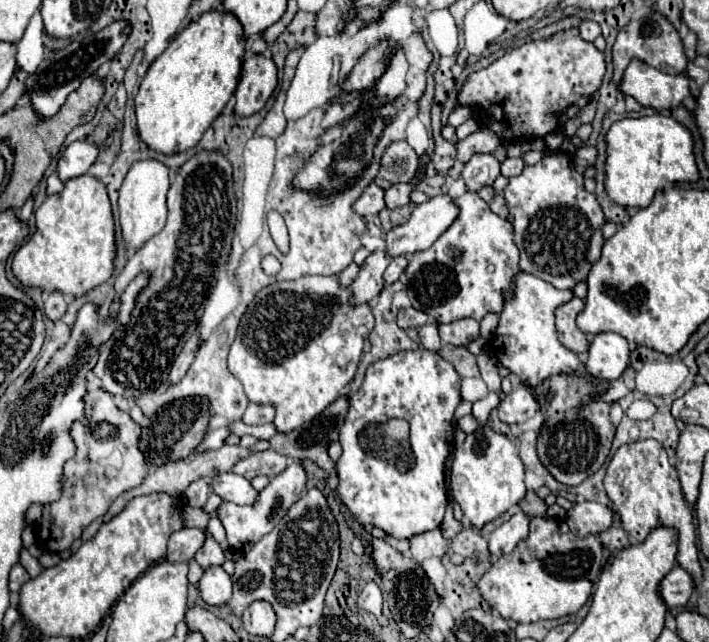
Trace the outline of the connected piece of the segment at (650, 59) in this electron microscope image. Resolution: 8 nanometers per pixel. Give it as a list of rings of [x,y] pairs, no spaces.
[[[649,12],[649,14],[641,16],[639,20],[629,22],[617,34],[617,40],[615,40],[615,46],[613,46],[613,82],[615,82],[617,88],[621,86],[625,68],[635,58],[653,66],[653,68],[657,68],[657,70],[661,70],[661,72],[667,72],[667,74],[685,74],[687,64],[689,64],[689,58],[683,52],[683,42],[679,38],[677,30],[659,12]]]

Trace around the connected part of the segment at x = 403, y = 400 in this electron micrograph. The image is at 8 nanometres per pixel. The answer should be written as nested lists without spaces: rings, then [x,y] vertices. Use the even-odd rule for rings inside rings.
[[[405,350],[389,358],[383,358],[367,368],[363,386],[351,396],[351,408],[339,432],[343,454],[337,460],[337,474],[339,474],[337,494],[361,524],[369,522],[385,530],[393,538],[411,538],[415,534],[433,530],[443,522],[443,512],[447,506],[447,492],[443,480],[445,460],[453,448],[455,438],[453,414],[459,402],[461,402],[461,376],[457,376],[453,364],[449,364],[435,352]],[[389,416],[405,416],[409,424],[399,418],[389,420]]]

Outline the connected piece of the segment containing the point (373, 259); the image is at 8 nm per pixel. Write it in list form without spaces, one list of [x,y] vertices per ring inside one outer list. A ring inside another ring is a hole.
[[[375,250],[363,264],[359,270],[357,280],[349,286],[349,290],[353,292],[353,304],[363,304],[363,302],[371,302],[379,296],[381,288],[383,288],[383,272],[387,270],[391,258],[385,250]]]

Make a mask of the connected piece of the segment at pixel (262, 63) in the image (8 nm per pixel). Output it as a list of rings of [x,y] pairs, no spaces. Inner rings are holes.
[[[253,54],[243,62],[241,80],[237,86],[235,112],[239,116],[251,116],[259,112],[277,86],[275,62],[263,54]]]

